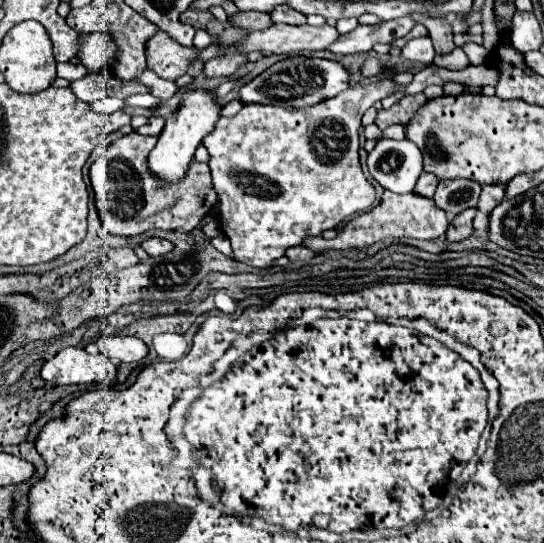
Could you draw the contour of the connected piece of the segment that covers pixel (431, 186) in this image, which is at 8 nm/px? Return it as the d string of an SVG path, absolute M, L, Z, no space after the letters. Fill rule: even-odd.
M423 173L421 177L419 177L419 181L417 181L417 185L415 185L415 193L419 193L419 195L425 195L425 197L431 197L433 193L435 193L435 189L437 189L437 183L439 183L439 179L435 177L435 175L429 175L429 173Z

